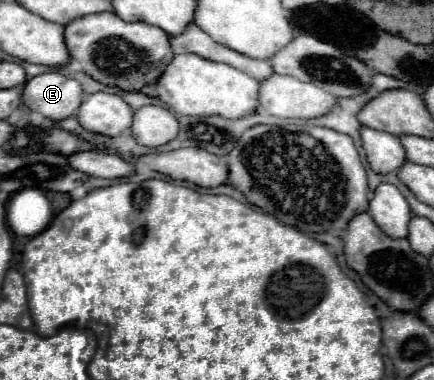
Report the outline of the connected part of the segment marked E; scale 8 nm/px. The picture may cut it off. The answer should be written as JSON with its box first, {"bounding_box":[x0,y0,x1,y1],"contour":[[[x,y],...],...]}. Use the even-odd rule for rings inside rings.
{"bounding_box":[22,72,84,122],"contour":[[[44,72],[26,80],[22,90],[22,102],[42,116],[60,122],[74,116],[84,98],[80,82],[60,72]]]}

